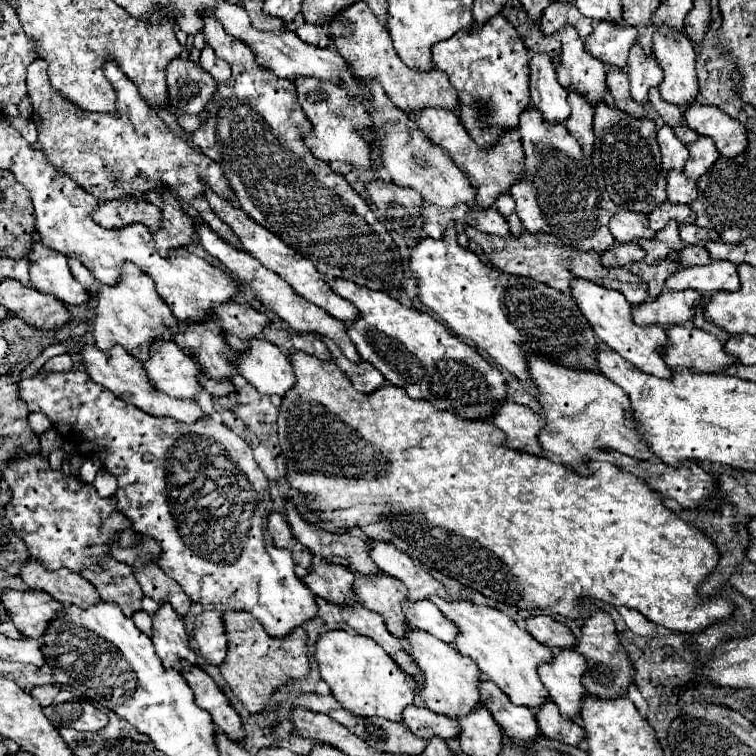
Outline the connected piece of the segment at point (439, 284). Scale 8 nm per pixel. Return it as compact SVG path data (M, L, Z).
M449 223L441 239L423 237L417 241L417 245L409 247L409 269L417 279L417 295L423 305L427 305L451 331L455 331L459 337L469 339L475 347L489 353L489 357L507 369L517 379L529 381L527 365L525 365L525 353L523 347L539 351L541 355L547 355L549 359L555 359L557 363L563 363L565 367L579 367L589 371L599 371L595 363L595 347L597 337L593 335L591 325L581 315L579 307L571 299L571 295L565 295L557 289L551 289L535 279L529 277L517 277L503 273L495 267L483 265L483 261L473 253L457 243L457 229L455 223Z

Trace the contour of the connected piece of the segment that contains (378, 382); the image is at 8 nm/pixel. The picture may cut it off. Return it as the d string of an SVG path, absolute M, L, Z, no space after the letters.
M337 349L337 357L333 361L351 379L355 389L361 393L369 393L373 389L379 389L385 383L385 377L379 375L379 371L371 363L367 363L367 361L351 363L339 349Z

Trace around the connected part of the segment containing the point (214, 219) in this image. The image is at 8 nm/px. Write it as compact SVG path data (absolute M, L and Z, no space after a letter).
M35 59L27 67L27 89L33 103L33 121L37 123L39 133L37 143L41 143L41 151L47 161L57 167L57 171L63 171L73 181L77 181L85 191L91 191L91 195L97 199L113 199L123 195L143 197L145 191L159 185L179 190L172 193L199 211L201 219L221 239L227 239L239 247L235 233L211 211L204 196L205 186L209 186L217 195L225 199L231 197L231 187L223 177L221 167L207 155L193 149L177 133L173 133L147 105L147 101L141 99L135 83L127 79L127 75L119 69L117 63L113 63L113 59L105 61L103 73L117 93L115 113L91 113L75 107L75 103L51 87L45 60Z

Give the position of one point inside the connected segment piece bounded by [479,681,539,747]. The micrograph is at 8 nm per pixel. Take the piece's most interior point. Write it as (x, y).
(518, 722)

